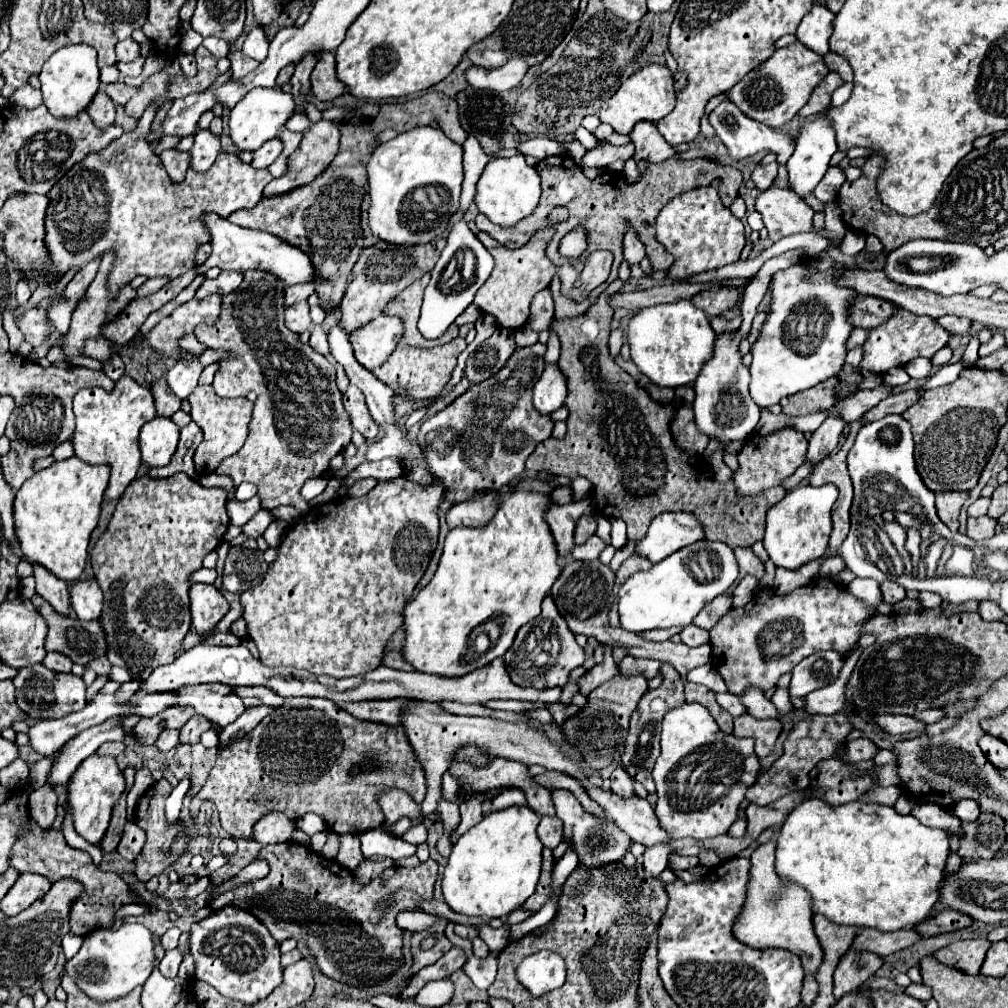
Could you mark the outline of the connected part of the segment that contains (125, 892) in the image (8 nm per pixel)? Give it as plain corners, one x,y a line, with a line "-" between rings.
32,822
30,834
20,838
16,848
12,850
10,866
18,872
28,872
28,870
38,872
38,874
46,876
50,882
56,882
60,878
72,878
84,886
82,896
74,902
74,906
70,910
70,932
78,934
78,936
86,936
86,934
102,928
104,924
110,924
120,906
134,902
134,896
130,894
126,882
118,874
102,872
100,868
96,868
92,864
92,858
88,852
70,848
60,830
54,830
54,828
44,830
36,822

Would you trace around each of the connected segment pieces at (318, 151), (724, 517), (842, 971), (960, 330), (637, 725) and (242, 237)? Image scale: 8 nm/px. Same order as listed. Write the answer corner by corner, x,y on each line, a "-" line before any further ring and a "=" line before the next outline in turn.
320,120
316,124
312,124
304,136
302,136
302,142
300,146
296,148
296,152
290,156
288,160
288,172
282,176
282,178
276,178
272,180
266,188
264,188
264,198
270,198
274,194
286,194
288,190
294,190
296,186
304,186
304,184
310,184
318,174
322,174
330,162
334,160
334,156
338,154
338,142
340,142
340,130
330,122
330,120
=
622,280
612,282
598,298
598,302
590,308
580,318
564,318
552,320
552,330
558,334
562,350
560,350
560,360
558,366
564,372
568,380
568,396
566,396
566,406
570,410
570,416
566,420
568,432
562,440
548,438
528,458
528,474
544,470
556,476
566,476
566,478
576,478
584,476
586,480
592,482
594,488
594,498
598,510
608,516
608,518
622,518
628,526
628,540
640,542
644,538
650,522
662,514
662,512
692,512
698,516
698,520
706,528
706,540
718,540
728,544
732,550
742,546
750,548
754,542
762,540
764,528
766,528
766,512
784,498
786,490
776,486
772,490
762,490
760,494
754,496
738,496
736,486
732,482
720,484
716,482
707,466
701,458
693,457
680,450
670,434
670,420
672,420
672,408
654,402
648,392
628,374
624,372
610,356
608,352
608,336
610,336
610,322
614,316
614,308
610,306
608,298
616,292
620,292
=
850,948
838,962
834,970
834,996
842,998
844,994
860,988
874,972
884,964
884,960
872,952
858,952
=
940,316
938,324
948,330
950,334
964,334
970,328
970,320
968,318
960,318
960,316
=
662,664
660,674
664,676
662,686
656,688
656,690
648,690
642,696
638,708
634,710
634,714
630,718
630,730
628,730
628,738
624,742
624,754
620,758
620,764
624,766
624,770
628,770
628,774
636,782
644,784
644,788
650,794
652,806
654,806
654,800
656,800
656,786
654,786
654,780
652,780
652,768
656,764
656,758
660,756
660,726
662,726
662,718
668,712
668,708
684,704
684,680
682,680
682,676
670,664
=
204,214
204,222
210,230
212,236
212,254
210,258
204,262
197,270
197,274
205,274
210,268
220,268
220,270
236,270
236,272
244,272
244,270
264,270
270,274
276,274
276,278
280,278
284,284
316,284
318,282
318,274
308,258
306,252
302,252
300,248
272,236
270,232
260,232
260,230
248,230
248,228
240,228
232,222
228,222
226,218
220,218
216,214

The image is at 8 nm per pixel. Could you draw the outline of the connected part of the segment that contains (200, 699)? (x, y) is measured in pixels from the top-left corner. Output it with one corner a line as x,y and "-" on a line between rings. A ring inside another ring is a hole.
198,684
186,686
174,692
184,706
194,706
197,715
208,718
220,728
234,722
240,714
244,714
242,698
232,692
230,686
224,684

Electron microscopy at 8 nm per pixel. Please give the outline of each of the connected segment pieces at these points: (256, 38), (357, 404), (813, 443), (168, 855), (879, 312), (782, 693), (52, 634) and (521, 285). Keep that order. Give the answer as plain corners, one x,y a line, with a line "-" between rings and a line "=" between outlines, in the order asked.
256,26
256,28
252,28
248,32
248,36
246,36
244,44
242,44
242,52
246,56
258,60
258,62
262,62
266,58
266,54
268,54
268,40
266,40
264,30
260,26
=
348,386
346,394
344,394
344,410
350,416
352,426
366,438
366,440
374,440
380,426
372,420
368,406
366,406
365,397
360,390
356,390
356,386
=
828,418
810,438
808,450
806,450
806,462
810,462
810,464
822,462
836,448
844,426
846,426
844,420
=
162,778
160,782
156,782
154,786
150,786
146,790
146,794
140,798
138,810
136,810
136,824
138,828
142,828
146,832
146,844
140,852
140,856
136,858
136,878
140,882
148,882
154,876
160,876
176,858
180,858
186,850
186,838
180,836
180,824
166,824
166,814
164,814
164,802
168,798
168,794
172,792
170,784
=
858,294
848,310
848,316
854,328
874,328
886,322
894,310
896,306
892,302
884,302
874,296
=
776,688
774,696
772,696
772,702
774,702
774,706
778,708
780,716
790,714
790,712
794,710
794,706
790,704
790,694
788,694
788,690
786,690
786,688
=
32,596
32,604
42,614
48,626
46,650
66,654
72,662
86,666
90,660
106,656
106,638
100,622
90,620
80,624
78,620
58,614
44,598
=
540,230
540,234
536,234
526,246
510,250
506,246
500,246
500,242
496,242
494,238
490,238
488,234
480,232
478,240
488,248
488,252
494,256
496,260
496,268
490,274
490,278
486,280
486,284
478,290
474,304
484,312
496,318
496,324
508,330
518,330
526,324
528,316
530,316
530,302
532,298
550,284
552,276
556,274
556,266
546,258
544,250
548,240
552,238
552,230

